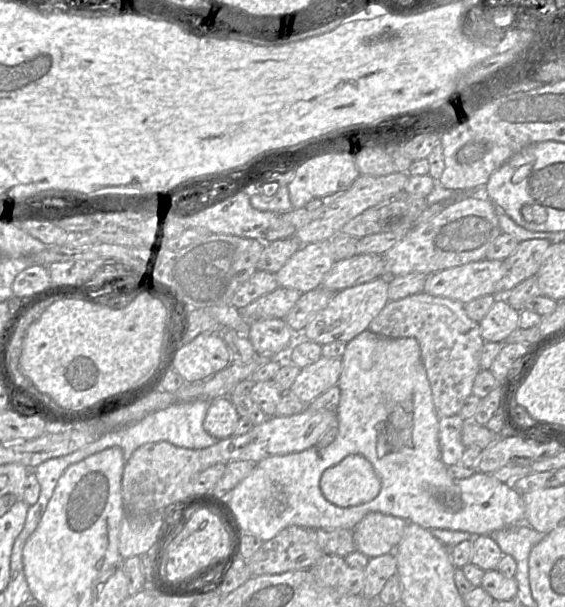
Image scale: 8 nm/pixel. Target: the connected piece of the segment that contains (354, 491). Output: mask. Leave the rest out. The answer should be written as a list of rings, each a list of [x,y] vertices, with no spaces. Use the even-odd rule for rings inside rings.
[[[354,454],[327,468],[320,478],[320,490],[327,501],[338,507],[365,504],[377,497],[381,481],[372,464]]]

